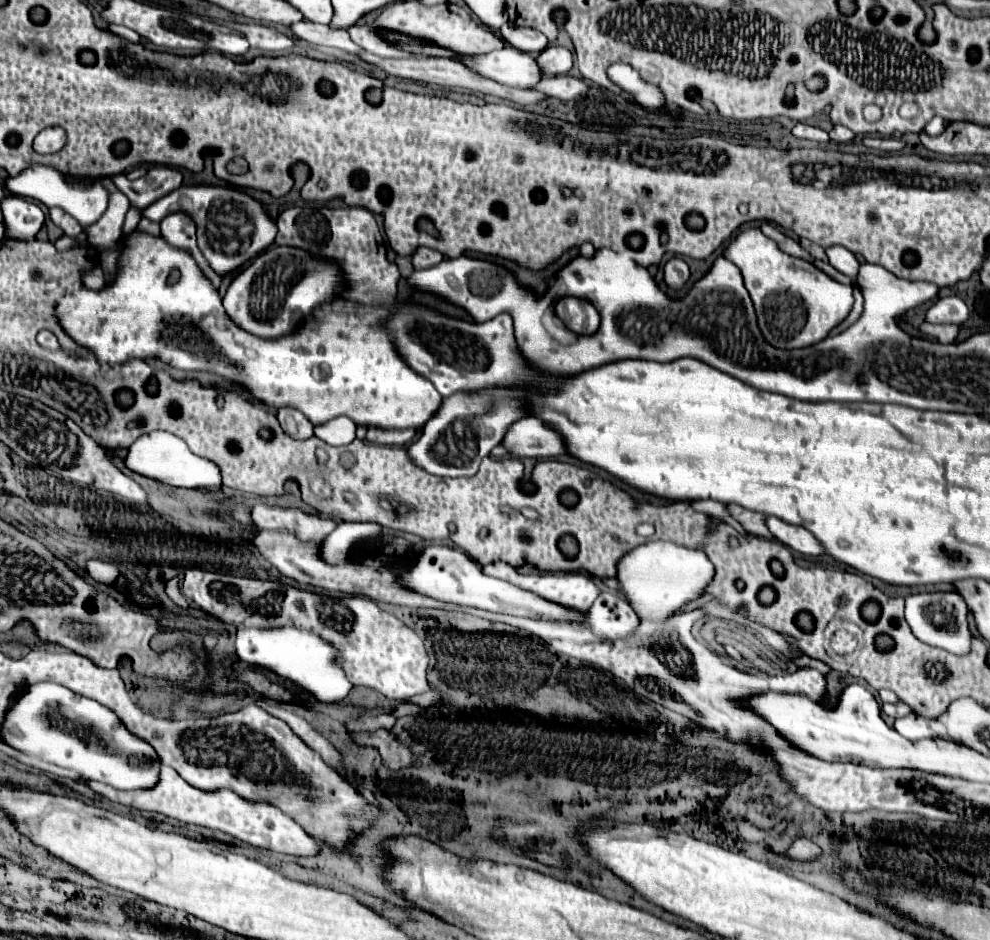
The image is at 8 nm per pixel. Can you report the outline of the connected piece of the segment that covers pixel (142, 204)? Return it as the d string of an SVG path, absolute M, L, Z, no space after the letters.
M151 167L147 175L143 175L137 181L129 181L123 173L111 177L111 181L117 185L119 191L123 191L129 197L131 207L143 211L145 207L161 199L165 193L171 193L181 187L183 177L173 167Z

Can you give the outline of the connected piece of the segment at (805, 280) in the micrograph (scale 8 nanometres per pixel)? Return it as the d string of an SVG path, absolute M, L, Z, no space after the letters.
M759 227L739 233L723 255L741 269L763 339L777 349L791 351L823 341L853 307L853 287L833 281L813 263L777 251L777 245Z

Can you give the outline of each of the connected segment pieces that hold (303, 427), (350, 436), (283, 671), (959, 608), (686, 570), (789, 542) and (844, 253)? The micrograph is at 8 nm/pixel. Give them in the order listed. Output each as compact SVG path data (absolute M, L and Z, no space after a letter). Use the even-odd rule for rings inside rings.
M281 407L277 411L277 419L285 433L293 439L309 439L313 435L313 423L293 407Z
M337 417L317 425L315 435L329 445L349 445L355 439L355 423L347 417Z
M291 625L273 629L253 629L253 627L239 629L235 653L239 661L247 665L269 669L281 675L283 679L293 681L297 687L305 689L321 703L339 703L347 697L347 693L353 687L351 681L347 679L345 669L341 667L339 651L319 635L305 629L297 629Z
M923 593L907 597L905 619L917 639L927 645L941 647L955 655L965 655L971 649L971 633L967 627L967 607L957 593ZM937 631L945 631L937 635Z
M651 541L629 551L619 561L617 579L623 587L623 595L643 619L667 619L687 603L699 599L709 579L713 579L713 565L703 551L693 551L679 545L675 545L675 551L665 549L669 549L667 541Z
M767 517L767 527L773 533L773 537L777 541L781 541L783 545L791 547L797 553L803 555L811 555L811 557L819 557L825 555L823 545L813 539L813 535L805 529L805 527L797 527L797 525L789 525L777 517Z
M829 247L825 249L827 257L829 257L829 263L841 271L843 275L849 275L849 277L857 277L857 271L859 271L859 261L855 259L855 255L851 251L847 251L845 247Z

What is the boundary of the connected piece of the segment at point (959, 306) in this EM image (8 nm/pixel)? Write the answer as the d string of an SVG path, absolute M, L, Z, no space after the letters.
M955 295L939 299L927 311L927 315L925 315L925 321L927 323L953 323L953 325L963 325L967 319L969 319L969 309Z

